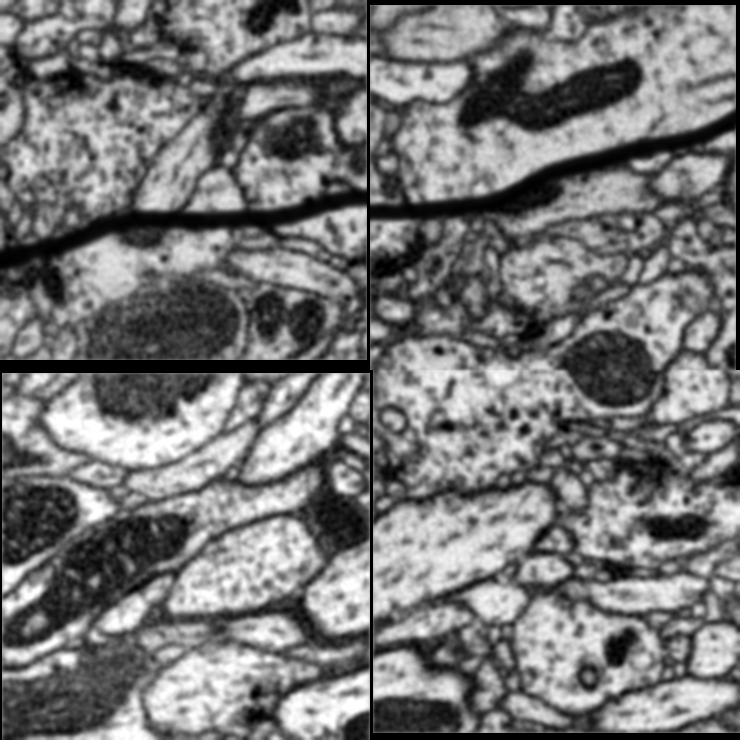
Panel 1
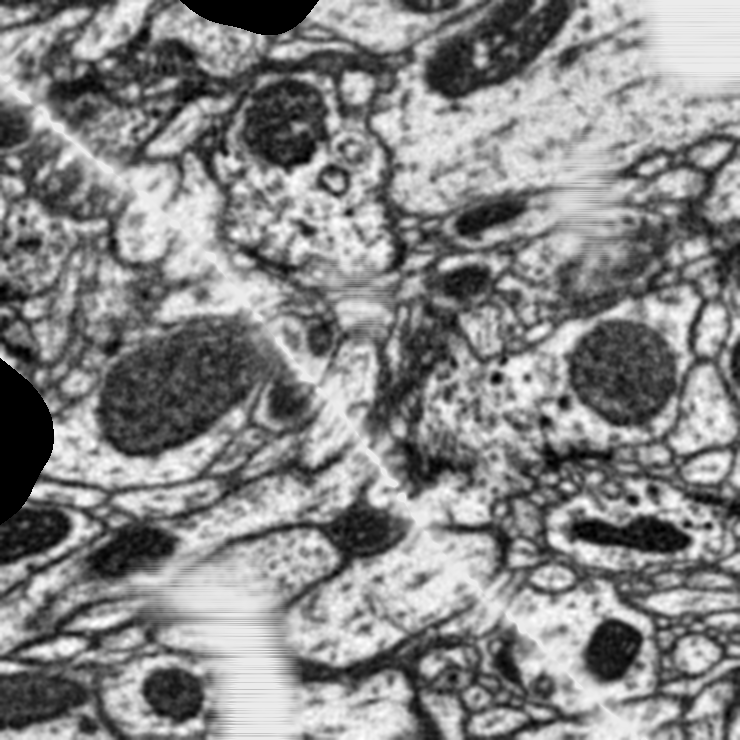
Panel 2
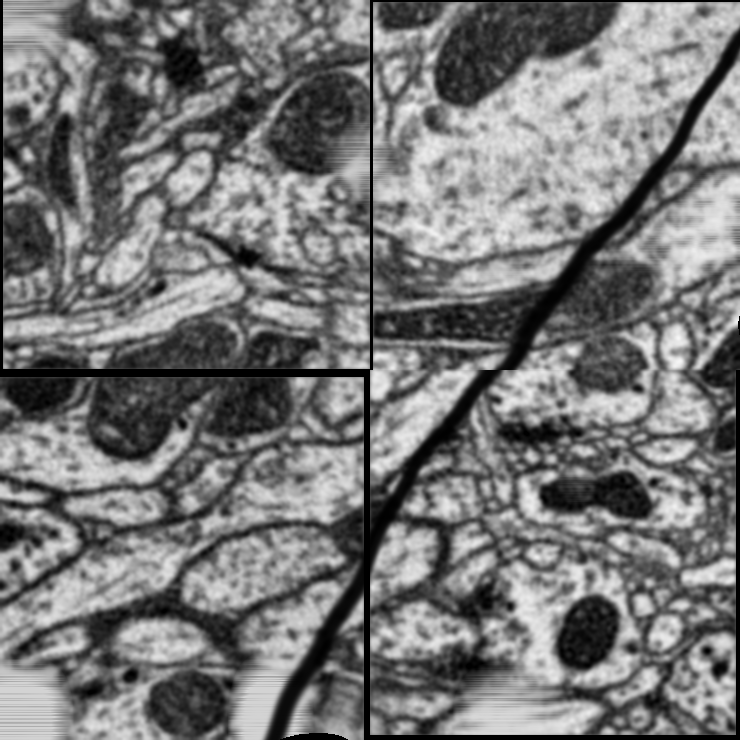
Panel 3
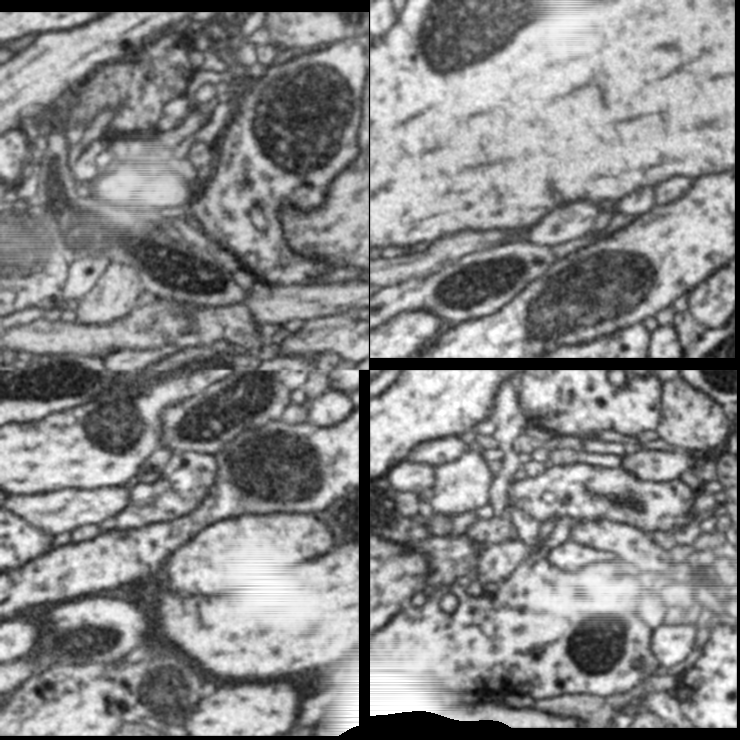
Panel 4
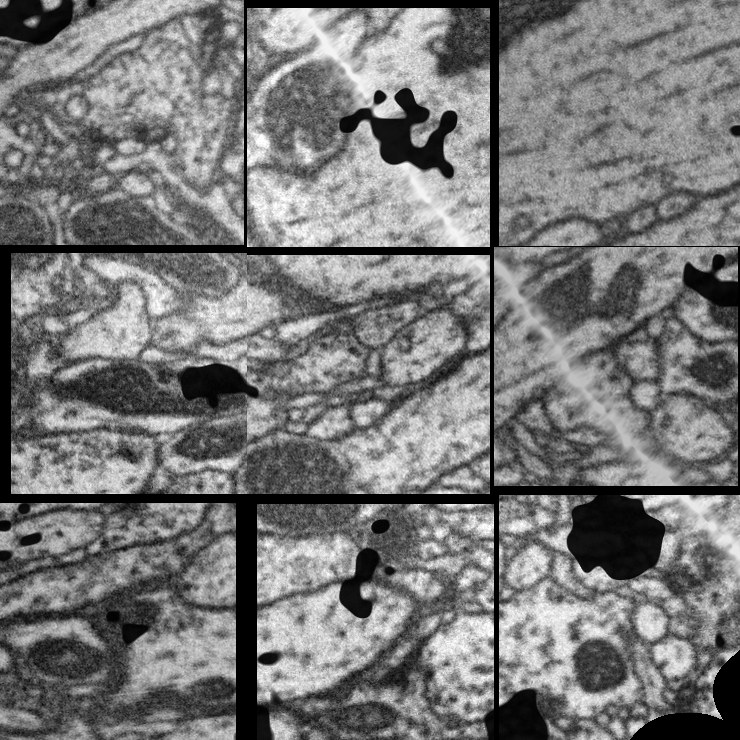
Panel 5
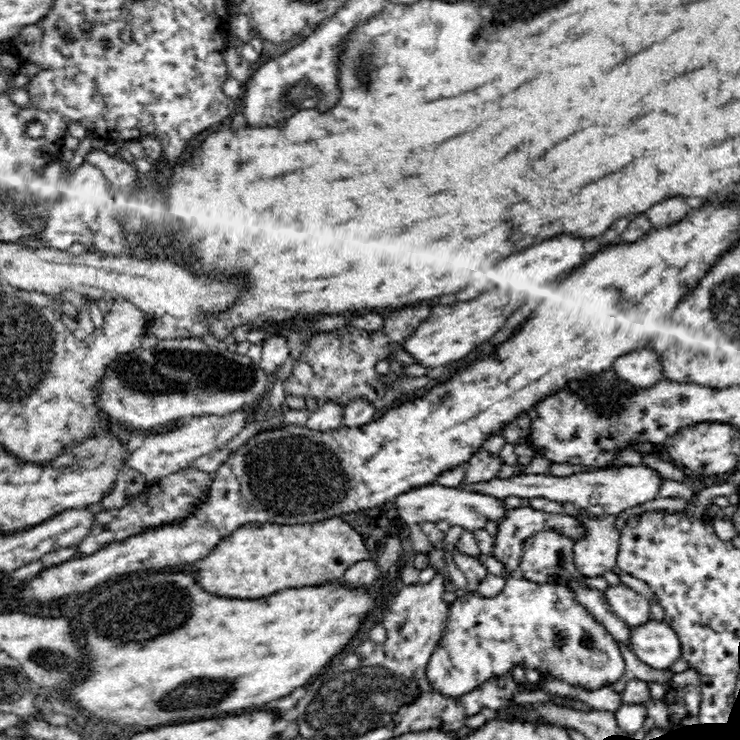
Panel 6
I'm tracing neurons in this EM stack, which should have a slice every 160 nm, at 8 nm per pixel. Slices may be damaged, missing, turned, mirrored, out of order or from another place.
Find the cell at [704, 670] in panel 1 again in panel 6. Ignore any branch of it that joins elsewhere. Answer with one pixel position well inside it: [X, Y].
[656, 644]

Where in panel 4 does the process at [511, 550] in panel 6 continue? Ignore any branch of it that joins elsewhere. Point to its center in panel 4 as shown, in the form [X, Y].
[627, 542]

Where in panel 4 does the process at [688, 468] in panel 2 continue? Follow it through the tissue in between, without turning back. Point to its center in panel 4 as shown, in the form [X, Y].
[654, 465]

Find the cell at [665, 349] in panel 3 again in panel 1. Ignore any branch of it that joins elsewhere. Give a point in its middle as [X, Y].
[702, 333]

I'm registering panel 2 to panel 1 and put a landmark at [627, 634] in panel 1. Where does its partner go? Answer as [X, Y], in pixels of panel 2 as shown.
[622, 642]

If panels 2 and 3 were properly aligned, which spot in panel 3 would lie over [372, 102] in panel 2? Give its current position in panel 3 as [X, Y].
[400, 116]

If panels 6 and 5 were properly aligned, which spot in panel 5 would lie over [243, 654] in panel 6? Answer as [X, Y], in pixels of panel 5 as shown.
[226, 660]

